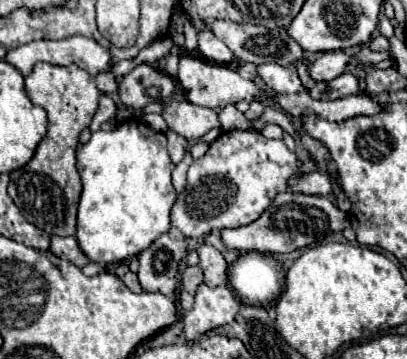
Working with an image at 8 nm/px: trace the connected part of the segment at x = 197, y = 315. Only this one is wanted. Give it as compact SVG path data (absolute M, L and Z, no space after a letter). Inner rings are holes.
M200 285L200 289L196 291L194 309L184 317L184 335L186 339L194 341L200 335L208 333L210 329L234 321L238 311L240 311L240 303L226 285L216 289L210 289L208 285Z

